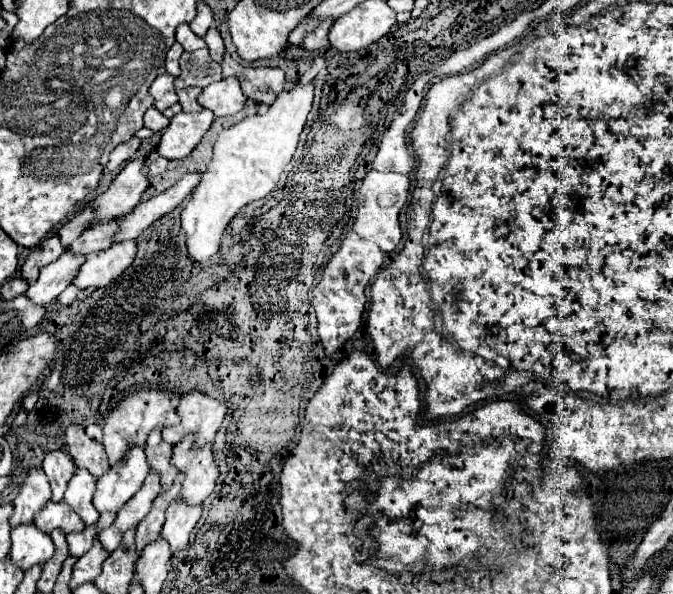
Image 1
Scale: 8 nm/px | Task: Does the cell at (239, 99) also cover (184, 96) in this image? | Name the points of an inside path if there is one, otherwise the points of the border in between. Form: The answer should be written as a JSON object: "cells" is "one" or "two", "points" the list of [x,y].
{"cells":"two","points":[[201,89],[200,95],[197,99],[197,103],[200,104],[200,106],[202,106],[203,109]]}

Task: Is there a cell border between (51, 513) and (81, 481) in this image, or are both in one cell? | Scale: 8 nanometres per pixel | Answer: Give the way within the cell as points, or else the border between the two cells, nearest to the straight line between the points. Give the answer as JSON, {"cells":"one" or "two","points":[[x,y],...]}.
{"cells":"two","points":[[63,499],[74,509],[74,512],[78,513],[78,516],[84,521],[85,527]]}

